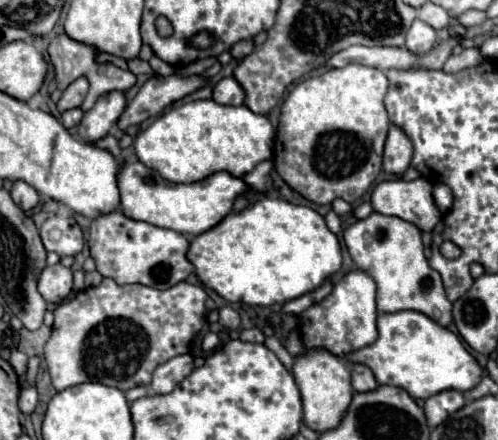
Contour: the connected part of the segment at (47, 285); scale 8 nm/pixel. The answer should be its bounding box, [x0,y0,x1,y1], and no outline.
[39,264,73,304]

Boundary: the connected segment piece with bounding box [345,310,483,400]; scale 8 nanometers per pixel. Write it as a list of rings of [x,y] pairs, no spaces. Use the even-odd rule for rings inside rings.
[[[405,310],[395,314],[379,314],[377,316],[379,338],[361,348],[345,354],[345,358],[353,364],[365,364],[373,370],[379,384],[393,384],[397,388],[405,388],[413,398],[427,400],[429,396],[441,390],[471,390],[481,380],[481,366],[475,358],[465,350],[461,338],[429,320],[421,312]]]

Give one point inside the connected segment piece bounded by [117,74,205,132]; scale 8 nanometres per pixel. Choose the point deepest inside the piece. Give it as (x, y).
(156, 93)

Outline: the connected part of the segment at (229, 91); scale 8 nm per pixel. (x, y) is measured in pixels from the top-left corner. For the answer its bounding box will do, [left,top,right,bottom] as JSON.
[213,78,243,106]

